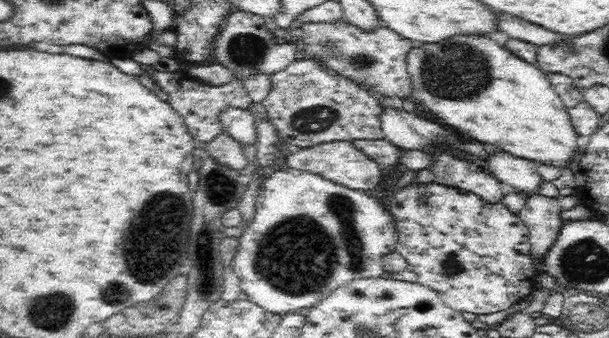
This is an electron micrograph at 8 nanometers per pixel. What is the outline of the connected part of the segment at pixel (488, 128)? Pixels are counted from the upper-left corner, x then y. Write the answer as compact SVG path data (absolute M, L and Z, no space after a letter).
M453 36L437 43L415 44L407 58L407 69L413 81L413 99L423 102L445 124L466 132L476 141L494 144L513 156L549 164L557 168L570 166L578 152L579 134L571 125L568 109L555 93L545 72L497 46L487 36Z

